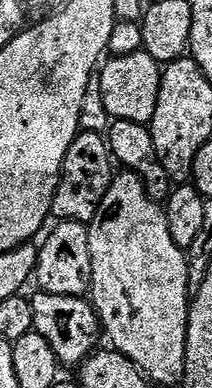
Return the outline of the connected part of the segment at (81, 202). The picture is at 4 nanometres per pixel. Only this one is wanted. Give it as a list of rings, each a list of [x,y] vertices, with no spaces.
[[[80,130],[67,154],[63,175],[51,206],[54,218],[90,225],[97,217],[101,201],[105,193],[109,193],[109,185],[113,185],[116,174],[117,164],[111,153],[108,136]]]

